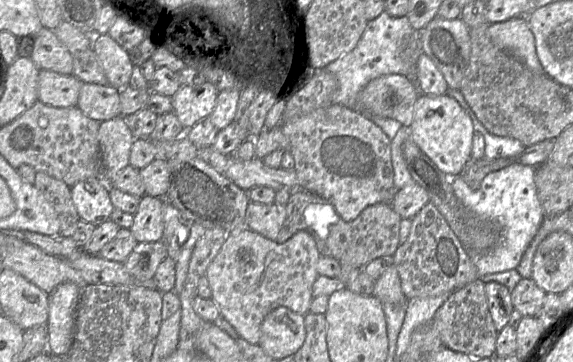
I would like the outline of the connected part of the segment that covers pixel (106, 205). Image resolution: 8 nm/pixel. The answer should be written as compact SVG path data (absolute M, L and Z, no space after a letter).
M103 178L79 181L71 187L71 196L80 219L96 227L110 219L114 206Z

